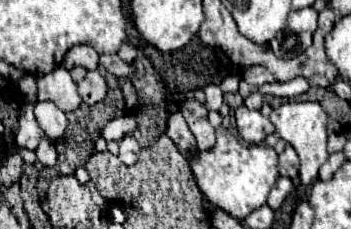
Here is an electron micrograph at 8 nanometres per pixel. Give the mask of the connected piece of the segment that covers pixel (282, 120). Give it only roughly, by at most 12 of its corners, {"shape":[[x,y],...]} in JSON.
{"shape":[[317,102],[271,112],[301,160],[307,188],[327,160],[327,114]]}

